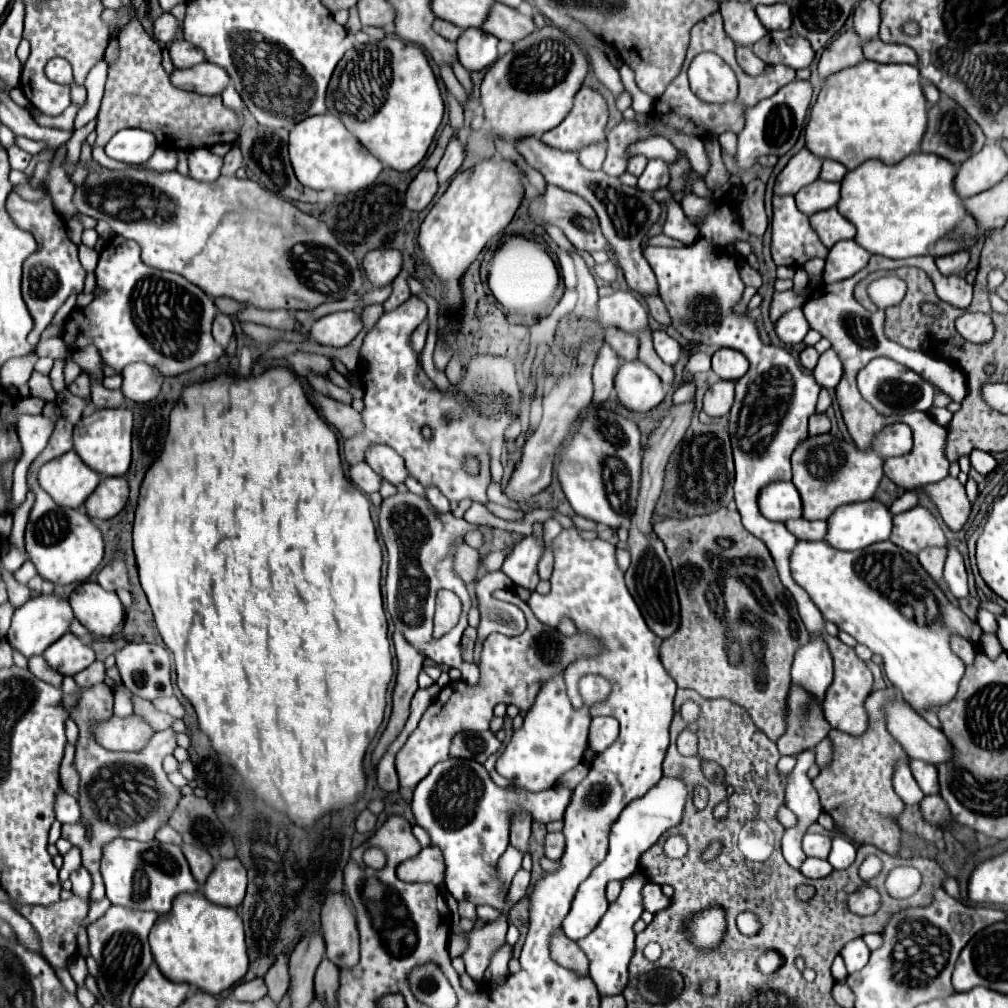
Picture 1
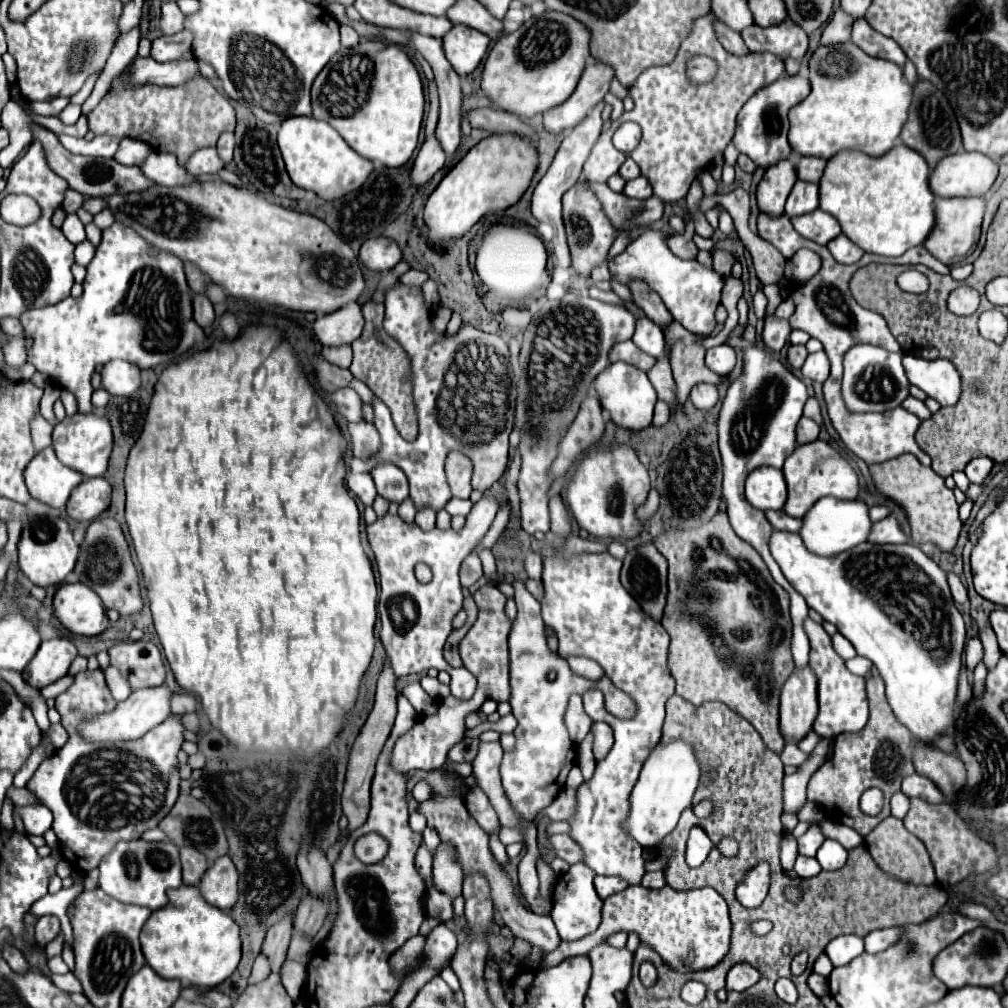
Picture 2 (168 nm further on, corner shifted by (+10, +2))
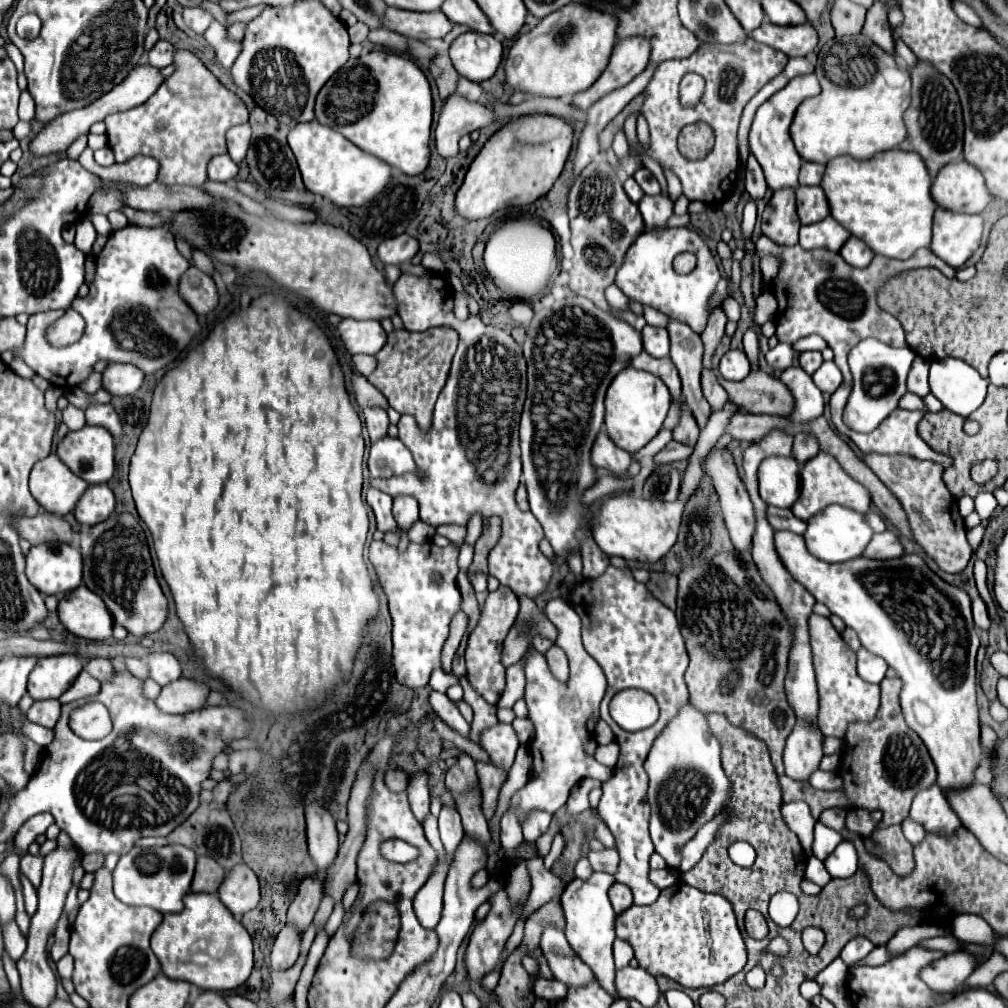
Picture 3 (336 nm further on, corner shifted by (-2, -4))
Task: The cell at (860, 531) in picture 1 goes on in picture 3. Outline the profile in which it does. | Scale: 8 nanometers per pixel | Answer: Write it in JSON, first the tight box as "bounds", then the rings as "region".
{"bounds":[804,504,874,562],"region":[[[838,504],[824,508],[812,520],[808,520],[808,530],[804,532],[808,550],[824,562],[846,562],[846,560],[862,556],[862,552],[868,546],[868,542],[872,540],[872,536],[874,536],[874,532],[866,522],[866,514],[860,514],[852,508],[838,506]]]}

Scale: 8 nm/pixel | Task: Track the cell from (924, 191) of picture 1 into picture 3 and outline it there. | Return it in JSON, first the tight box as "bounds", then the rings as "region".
{"bounds":[820,148,936,260],"region":[[[896,148],[880,152],[872,160],[836,156],[826,164],[820,186],[826,192],[832,218],[848,228],[852,236],[864,240],[874,254],[908,260],[916,250],[930,246],[936,202],[930,194],[928,168],[916,152]]]}

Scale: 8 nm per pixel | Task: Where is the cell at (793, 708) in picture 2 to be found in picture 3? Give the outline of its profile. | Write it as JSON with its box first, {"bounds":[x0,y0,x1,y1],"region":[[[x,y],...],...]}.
{"bounds":[784,720,822,780],"region":[[[798,720],[784,748],[784,766],[794,780],[808,780],[822,760],[822,732],[814,722]]]}

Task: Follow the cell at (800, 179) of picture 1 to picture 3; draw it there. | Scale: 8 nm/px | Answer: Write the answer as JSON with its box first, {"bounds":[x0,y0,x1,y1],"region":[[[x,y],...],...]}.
{"bounds":[762,188,800,244],"region":[[[782,188],[772,194],[770,204],[762,214],[762,234],[772,238],[776,244],[798,244],[800,220],[796,214],[796,192],[794,188]]]}

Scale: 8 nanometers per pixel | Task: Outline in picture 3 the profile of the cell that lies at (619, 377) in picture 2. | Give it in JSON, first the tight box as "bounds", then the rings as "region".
{"bounds":[604,366,670,454],"region":[[[628,366],[608,386],[604,428],[612,436],[612,440],[616,440],[616,444],[620,444],[620,448],[634,454],[640,448],[644,448],[658,434],[658,430],[662,428],[662,424],[666,420],[668,408],[670,408],[670,392],[664,386],[664,382],[650,372]]]}

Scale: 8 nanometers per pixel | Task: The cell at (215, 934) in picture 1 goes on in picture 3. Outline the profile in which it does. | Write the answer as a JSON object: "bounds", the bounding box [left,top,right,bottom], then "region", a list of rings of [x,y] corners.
{"bounds":[152,892,254,992],"region":[[[188,892],[184,896],[184,910],[178,914],[164,914],[162,924],[156,928],[152,934],[152,952],[160,960],[162,972],[172,978],[172,980],[186,980],[202,990],[214,990],[214,992],[224,992],[224,990],[234,990],[242,986],[254,966],[252,960],[252,938],[248,930],[224,908],[220,902],[218,894],[194,894]]]}

